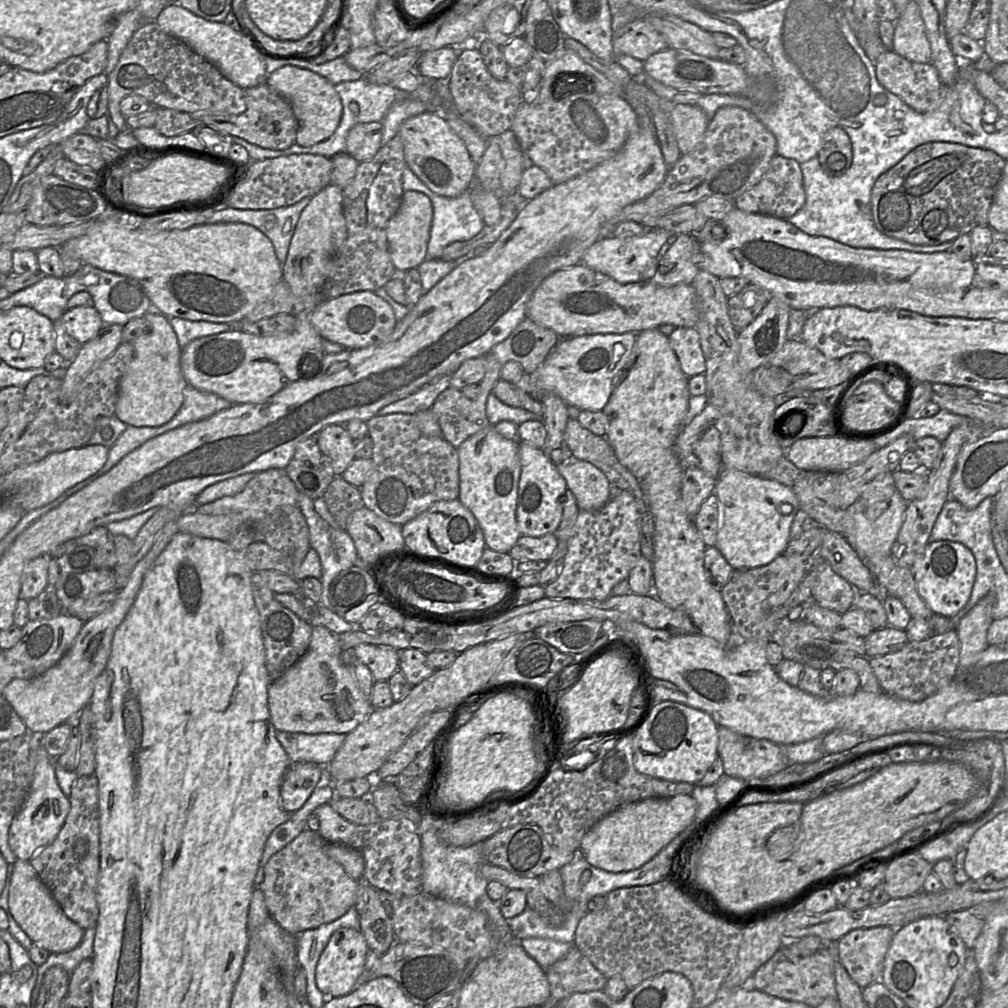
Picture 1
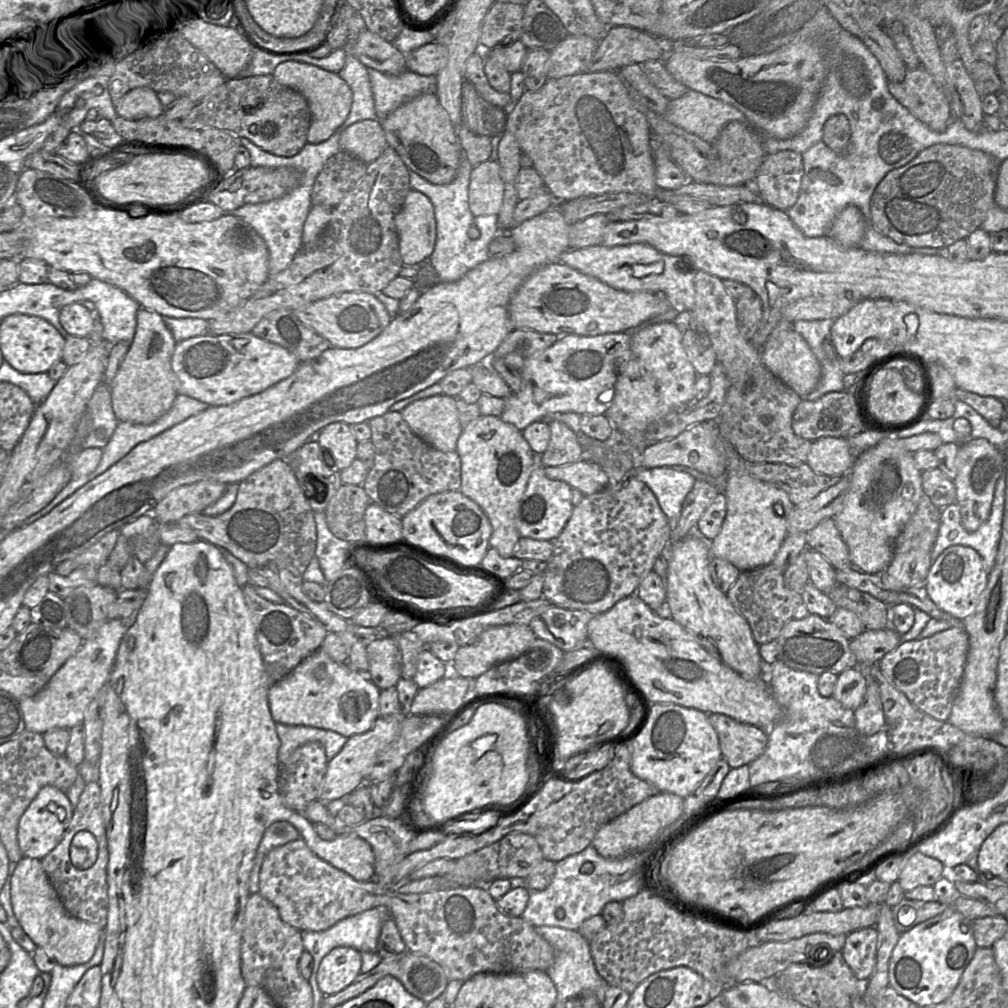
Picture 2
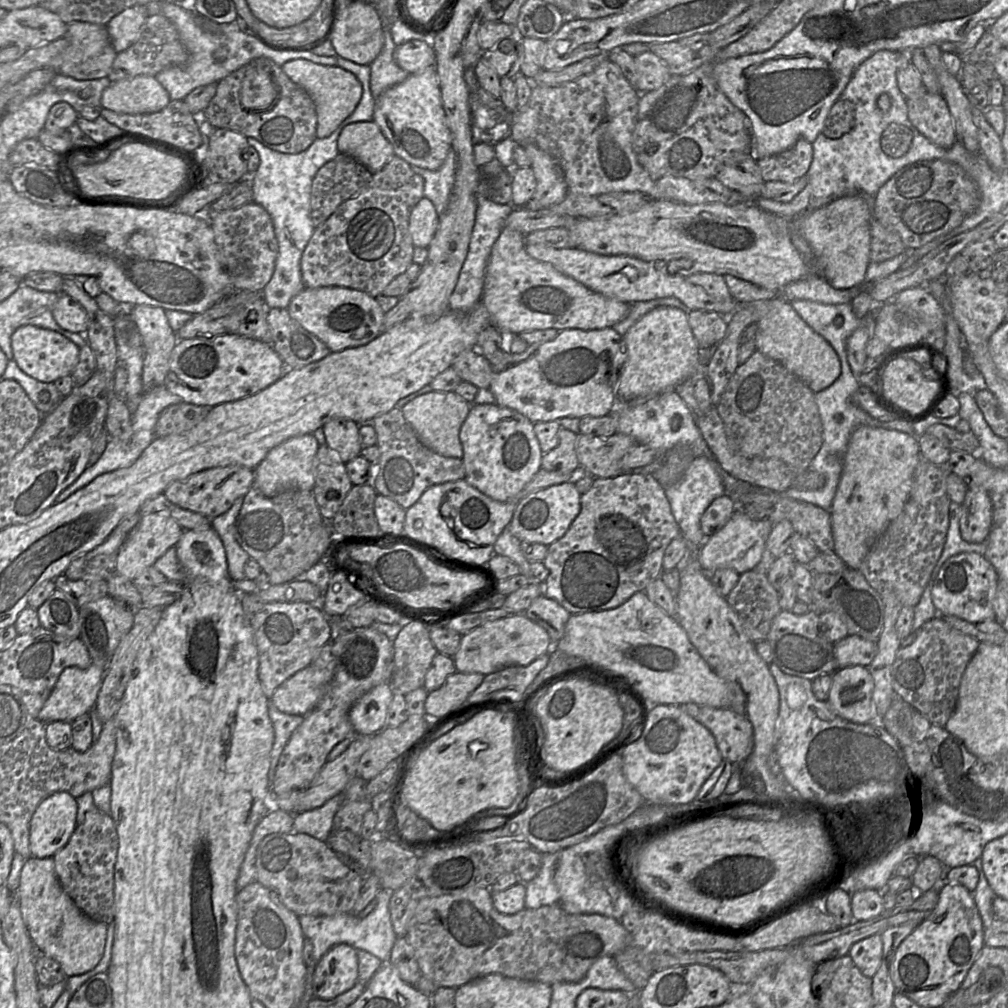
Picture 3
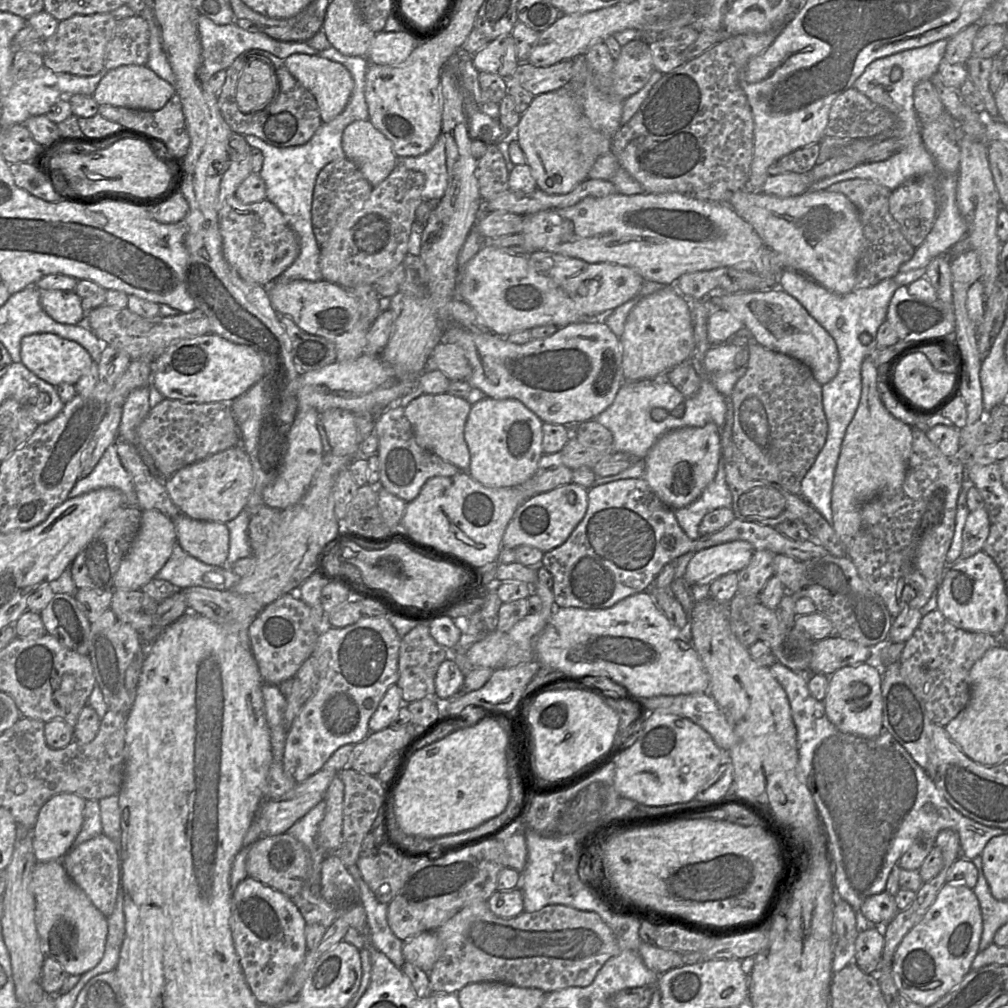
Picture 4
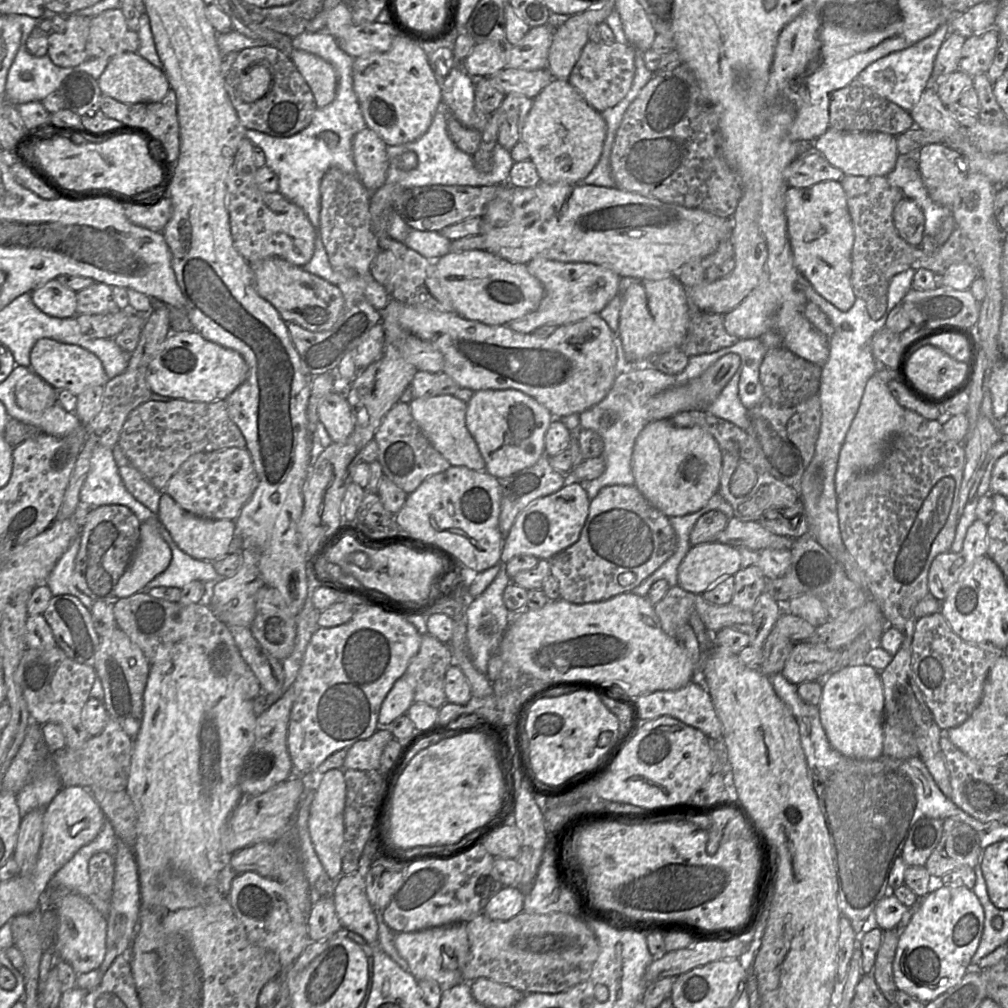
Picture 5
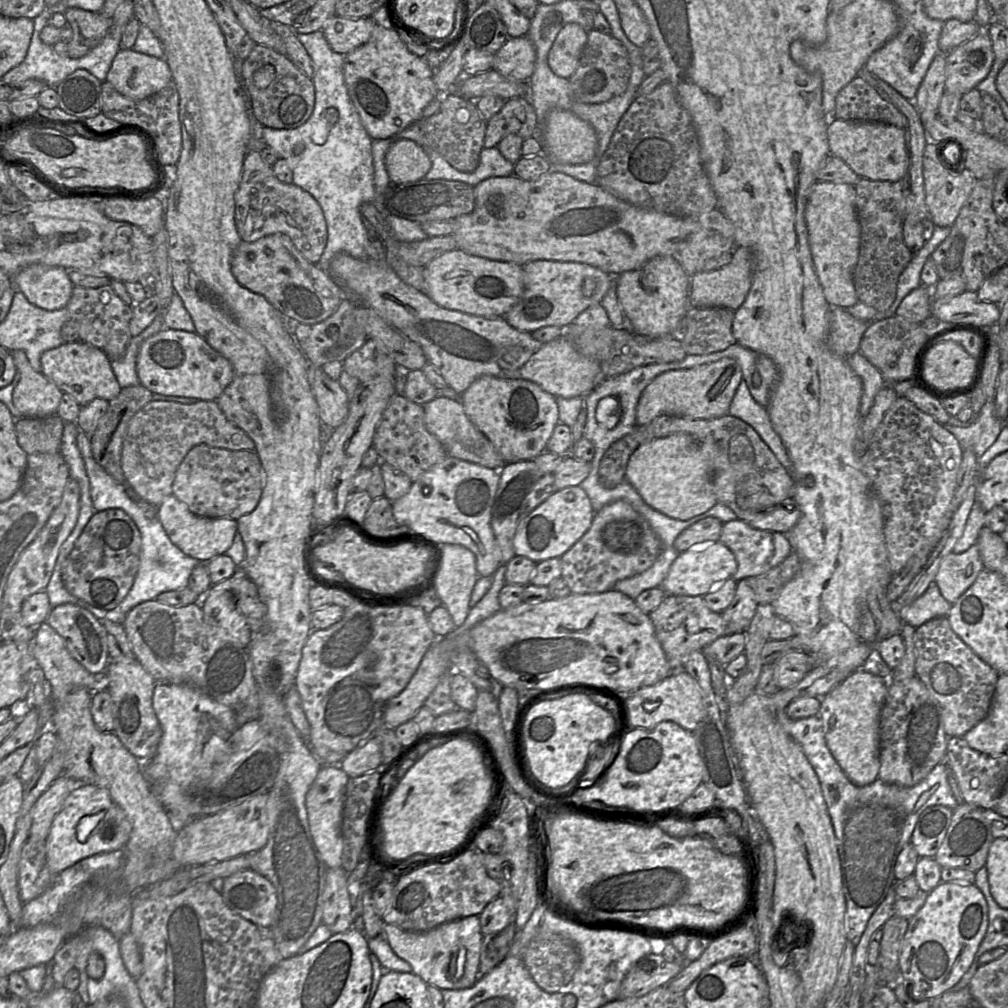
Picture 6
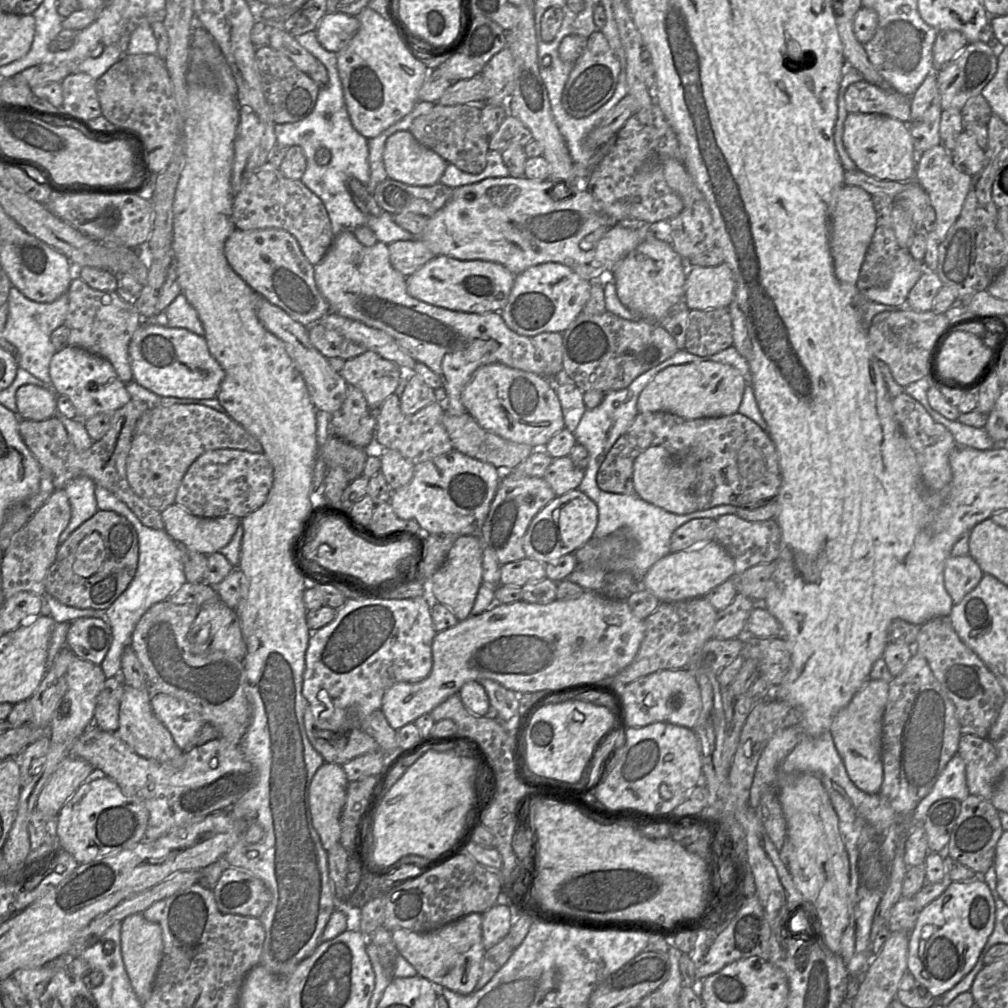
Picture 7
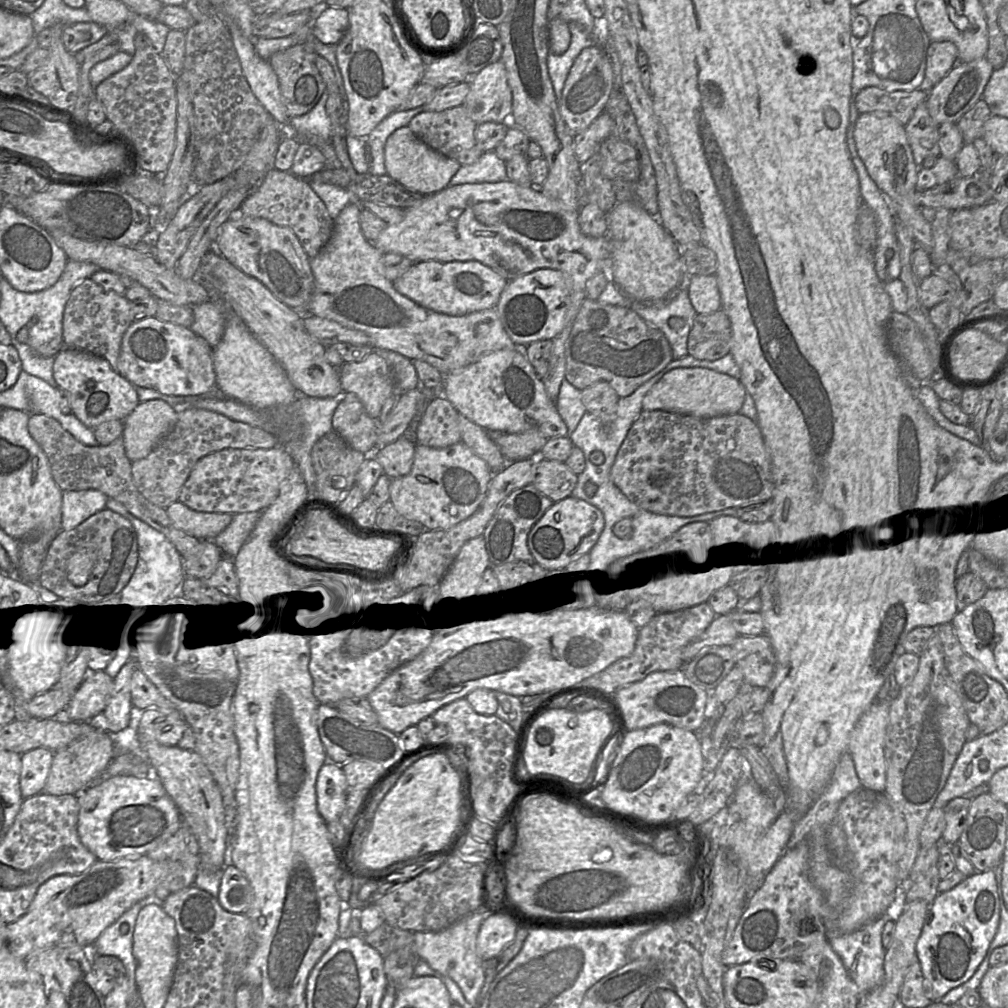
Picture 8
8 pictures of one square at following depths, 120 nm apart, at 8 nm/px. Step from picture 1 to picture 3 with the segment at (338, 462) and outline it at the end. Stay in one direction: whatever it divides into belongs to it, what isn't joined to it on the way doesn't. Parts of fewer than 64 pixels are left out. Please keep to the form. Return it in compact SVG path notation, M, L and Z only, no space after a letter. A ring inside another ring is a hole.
M342 417L333 418L323 426L326 445L336 451L345 464L361 453L359 427L360 424Z

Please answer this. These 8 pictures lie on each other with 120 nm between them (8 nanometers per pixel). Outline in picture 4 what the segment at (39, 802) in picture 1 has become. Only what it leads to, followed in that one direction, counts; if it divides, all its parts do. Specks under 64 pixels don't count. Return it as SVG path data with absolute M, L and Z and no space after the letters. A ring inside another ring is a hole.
M62 792L52 796L40 808L32 829L32 844L37 862L61 860L71 849L83 824L86 800L81 796Z

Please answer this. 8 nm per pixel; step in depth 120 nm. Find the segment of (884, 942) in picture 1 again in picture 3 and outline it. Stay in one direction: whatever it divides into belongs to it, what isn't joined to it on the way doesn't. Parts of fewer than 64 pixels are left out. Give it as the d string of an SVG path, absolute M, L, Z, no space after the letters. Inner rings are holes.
M874 934L854 943L848 955L861 973L873 977L882 958L882 939L880 934Z

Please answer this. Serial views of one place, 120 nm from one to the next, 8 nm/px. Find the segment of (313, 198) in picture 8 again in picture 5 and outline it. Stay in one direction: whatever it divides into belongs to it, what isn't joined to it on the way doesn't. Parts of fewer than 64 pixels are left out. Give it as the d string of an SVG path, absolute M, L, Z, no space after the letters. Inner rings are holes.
M248 138L241 141L226 179L226 208L233 245L249 264L279 257L302 267L313 256L317 231L304 211L279 191L265 193L258 189L253 148Z

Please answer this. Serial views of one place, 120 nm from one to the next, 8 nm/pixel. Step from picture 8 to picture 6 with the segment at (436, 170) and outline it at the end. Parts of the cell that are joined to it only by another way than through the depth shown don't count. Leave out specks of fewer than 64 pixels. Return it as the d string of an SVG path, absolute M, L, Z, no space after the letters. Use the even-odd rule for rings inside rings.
M402 139L388 149L385 166L391 183L404 184L422 180L431 168L431 161L420 145Z

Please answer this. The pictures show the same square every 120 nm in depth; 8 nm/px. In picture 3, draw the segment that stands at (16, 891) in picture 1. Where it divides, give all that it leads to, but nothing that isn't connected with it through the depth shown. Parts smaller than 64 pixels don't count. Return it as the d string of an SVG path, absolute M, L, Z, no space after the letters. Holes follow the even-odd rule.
M29 857L20 873L17 899L23 921L35 947L55 959L66 978L97 966L104 954L108 925L86 916L63 890L52 857Z

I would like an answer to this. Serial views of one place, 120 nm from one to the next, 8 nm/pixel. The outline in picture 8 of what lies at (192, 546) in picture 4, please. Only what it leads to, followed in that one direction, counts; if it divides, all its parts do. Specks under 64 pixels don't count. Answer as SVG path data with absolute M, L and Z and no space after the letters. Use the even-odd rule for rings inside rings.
M176 501L166 509L174 526L199 540L213 540L232 521L229 513L205 513Z

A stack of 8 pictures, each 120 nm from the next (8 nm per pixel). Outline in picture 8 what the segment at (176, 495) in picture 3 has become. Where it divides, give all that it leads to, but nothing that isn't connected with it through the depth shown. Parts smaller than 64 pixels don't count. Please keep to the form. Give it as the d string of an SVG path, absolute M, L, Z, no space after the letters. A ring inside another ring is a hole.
M282 445L270 449L223 449L206 455L197 462L180 490L178 501L192 510L205 513L239 514L263 511L277 497L281 484L293 467L294 460Z

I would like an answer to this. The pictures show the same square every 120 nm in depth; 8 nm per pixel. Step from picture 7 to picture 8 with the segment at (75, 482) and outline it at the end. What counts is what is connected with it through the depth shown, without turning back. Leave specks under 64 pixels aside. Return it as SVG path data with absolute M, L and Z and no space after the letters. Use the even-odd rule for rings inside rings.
M99 490L64 491L62 494L63 531L70 531L106 508L108 497Z

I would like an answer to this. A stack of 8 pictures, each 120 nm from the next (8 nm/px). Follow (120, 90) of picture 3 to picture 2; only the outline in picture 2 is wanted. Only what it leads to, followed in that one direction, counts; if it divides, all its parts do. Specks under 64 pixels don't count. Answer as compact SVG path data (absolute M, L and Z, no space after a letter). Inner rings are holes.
M137 87L128 91L115 104L117 115L130 120L155 118L163 113L164 106L156 91L149 87Z

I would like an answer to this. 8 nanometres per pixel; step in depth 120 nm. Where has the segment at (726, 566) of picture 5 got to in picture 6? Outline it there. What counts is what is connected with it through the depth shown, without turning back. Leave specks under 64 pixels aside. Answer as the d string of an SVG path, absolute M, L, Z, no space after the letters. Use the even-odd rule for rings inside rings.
M720 541L704 542L695 545L695 549L688 549L679 553L674 560L661 588L666 595L676 596L704 596L719 583L732 577L737 570L734 554Z

